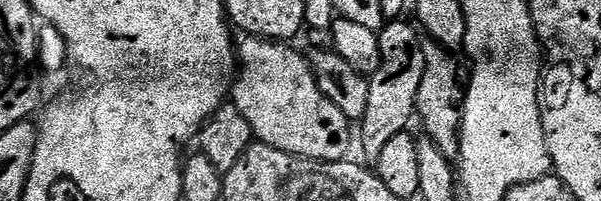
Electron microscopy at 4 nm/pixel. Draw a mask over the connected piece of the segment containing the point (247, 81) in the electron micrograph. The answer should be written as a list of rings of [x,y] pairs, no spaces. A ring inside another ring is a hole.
[[[242,38],[239,43],[239,66],[231,83],[232,106],[247,117],[247,125],[251,125],[254,136],[260,142],[271,145],[283,153],[298,155],[301,159],[320,159],[322,163],[340,163],[349,151],[349,127],[351,120],[331,102],[319,89],[309,68],[308,58],[285,41]]]

